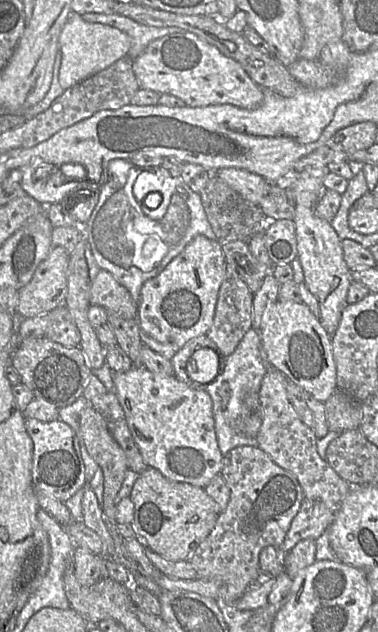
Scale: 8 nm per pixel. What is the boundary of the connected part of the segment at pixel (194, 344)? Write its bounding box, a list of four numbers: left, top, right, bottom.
[170,334,226,389]

